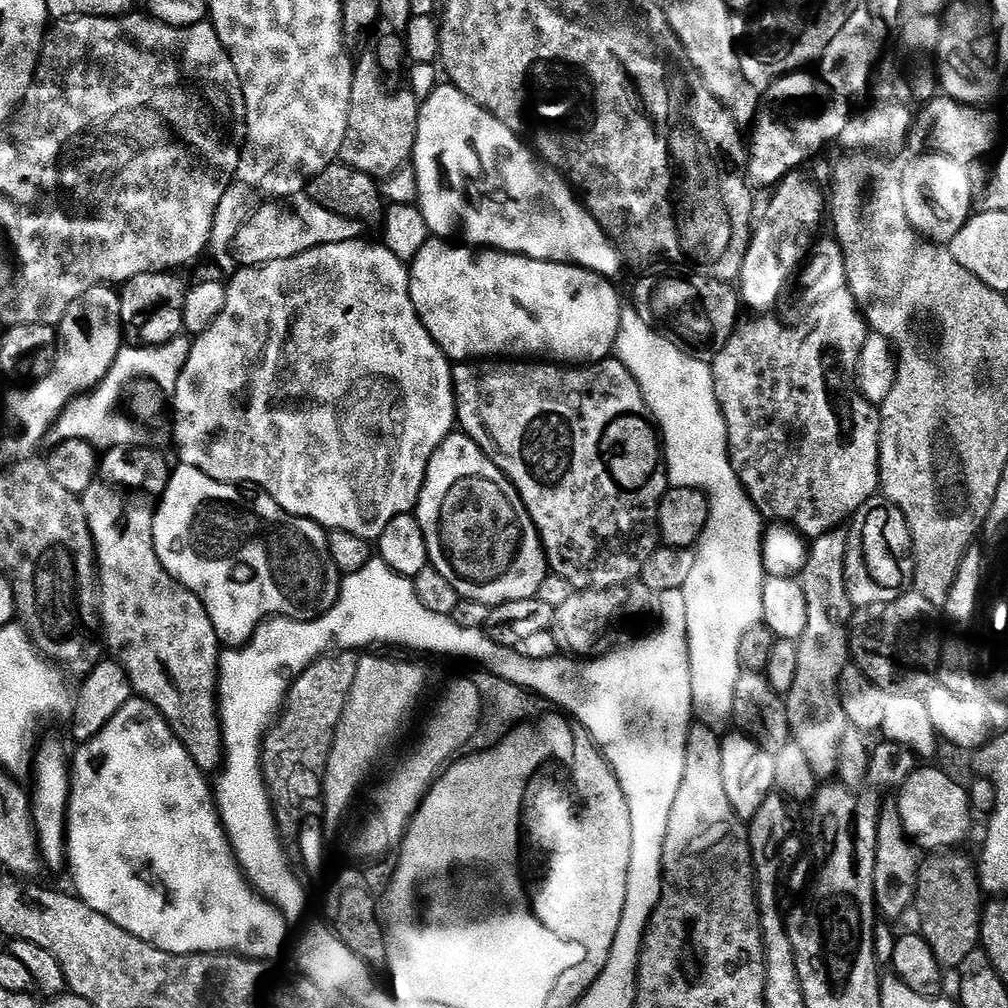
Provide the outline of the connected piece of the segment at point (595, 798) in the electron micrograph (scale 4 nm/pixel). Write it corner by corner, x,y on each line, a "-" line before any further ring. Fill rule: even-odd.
572,724
572,737
574,738
574,754
567,757
568,780
556,784
552,789
544,788
541,792
533,791
527,797
526,807
522,813
522,828
526,833
526,844
532,847
536,855
536,877
530,880
530,903
532,911
546,926
550,935
555,936
557,941
568,944
577,944
585,952
587,959
604,960
604,952
610,952
614,946
614,938
618,934
618,926
622,926
622,914
626,910
626,898
630,895
630,881
632,879
632,823
630,822
630,806
626,802
626,794
614,774
614,770
608,765
608,760
603,752
596,747
588,731
581,724

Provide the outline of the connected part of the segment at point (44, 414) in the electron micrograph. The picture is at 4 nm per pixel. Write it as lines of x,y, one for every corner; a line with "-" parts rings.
101,286
86,290
82,298
78,298
66,310
66,314
58,325
58,347
55,349
56,361
52,364
48,376
44,376
33,388
26,390
10,391
4,402
2,410
16,412
16,429
11,434
5,435
4,444
12,456
32,454
36,447
44,440
48,431
57,427
58,421
63,417
64,409
76,399
92,391
97,384
101,384
114,362
114,358
120,353
124,340
124,327
120,324
120,293
115,287

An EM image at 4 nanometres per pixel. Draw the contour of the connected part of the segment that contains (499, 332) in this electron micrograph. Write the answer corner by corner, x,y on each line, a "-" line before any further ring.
429,239
410,264
414,310
430,338
452,362
481,358
551,358
564,366
597,364
613,355
620,329
622,301
611,279
574,264
551,264
511,252
455,248
455,243

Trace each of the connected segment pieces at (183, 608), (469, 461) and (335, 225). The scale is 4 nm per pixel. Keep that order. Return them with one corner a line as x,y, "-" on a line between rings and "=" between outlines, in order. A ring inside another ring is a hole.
109,449
103,453
98,464
98,475
96,481
82,494
88,529
92,531
92,545
96,547
96,567
98,569
98,583
100,586
100,623
102,625
102,640
108,643
111,659
120,661
130,678
133,689
143,699
152,703
155,708
164,715
166,721
172,728
172,733
180,739
182,746
194,758
201,772
212,774
223,765
224,762
224,728
220,724
220,705
218,703
218,677
220,675
220,654
222,645
214,626
210,622
210,614
203,602
193,594
189,588
179,584
165,568
158,558
154,546
154,518
156,517
156,505
164,491
168,489
168,478
170,467
162,460
158,453
139,449
=
453,431
452,435
445,438
440,449
430,458
428,469
424,475
424,483
420,485
420,500
416,504
414,515
416,521
422,526
422,534
426,534
426,546
438,546
438,542
440,542
438,558
444,564
442,578
446,578
450,582
450,586
454,586
454,590
458,590
459,595
462,595
462,590
459,590
458,582
470,584
470,588
482,588
482,586
492,585
492,578
502,576
502,578
498,578
498,582
502,584
502,580
506,578
506,582
504,582
506,584
506,600
531,600
539,593
536,591
543,586
544,575
549,575
550,569
548,567
548,558
544,554
544,543
540,541
540,535
522,502
520,491
511,484
506,474
502,474
502,470
498,470
498,466
494,466
494,462
490,457
470,437
464,435
463,431
=
301,194
261,204
238,230
230,252
231,255
236,255
237,265
258,268
261,264
278,262
282,258
294,258
318,246
326,246
334,242
350,242
361,239
361,236
362,225
359,221
340,217

